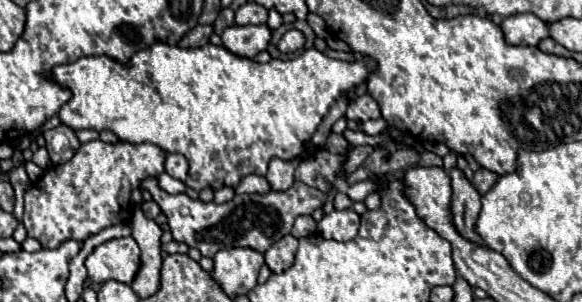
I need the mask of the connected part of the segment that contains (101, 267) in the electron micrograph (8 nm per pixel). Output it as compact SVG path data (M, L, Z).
M132 236L108 240L86 258L86 268L98 284L106 280L132 284L140 268L140 248Z

